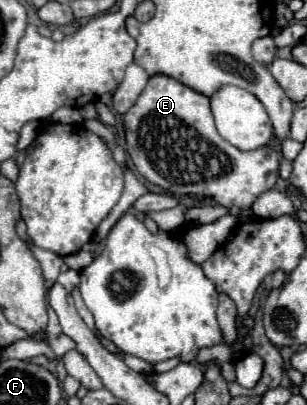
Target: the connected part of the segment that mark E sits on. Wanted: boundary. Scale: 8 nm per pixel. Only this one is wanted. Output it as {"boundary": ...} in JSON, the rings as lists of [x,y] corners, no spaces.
{"boundary":[[[168,75],[150,77],[136,103],[124,115],[124,133],[128,143],[128,155],[132,157],[132,163],[146,181],[178,195],[204,195],[206,199],[226,207],[234,217],[248,211],[256,197],[272,189],[278,179],[280,155],[276,153],[276,149],[266,145],[254,151],[240,151],[238,147],[230,145],[226,139],[220,137],[214,127],[210,99]]]}

